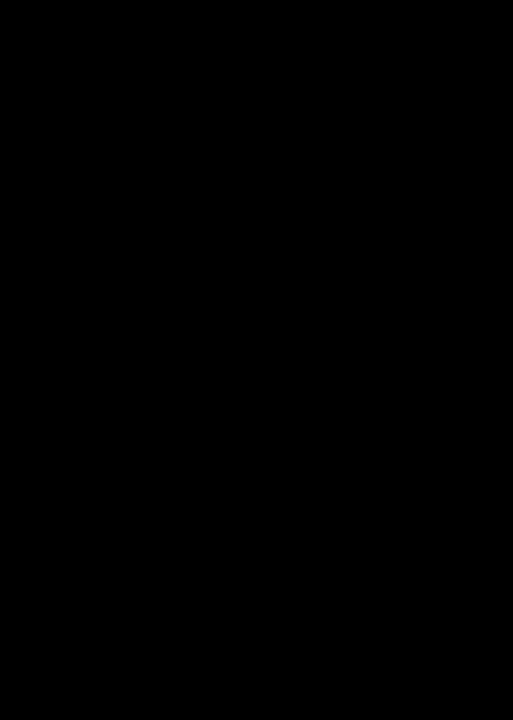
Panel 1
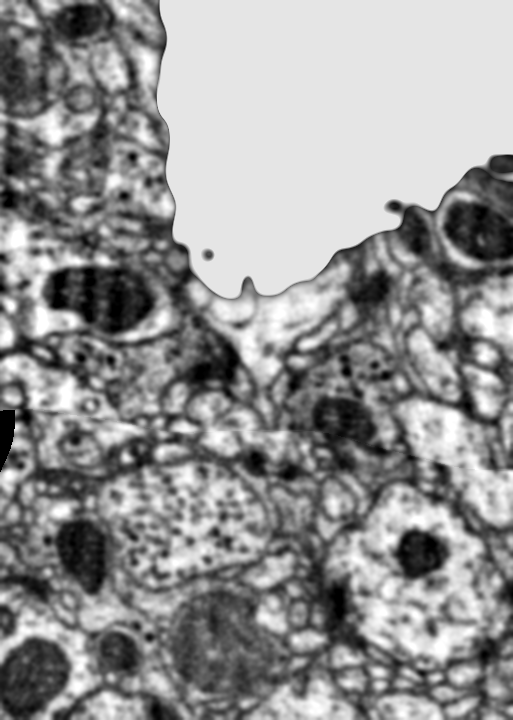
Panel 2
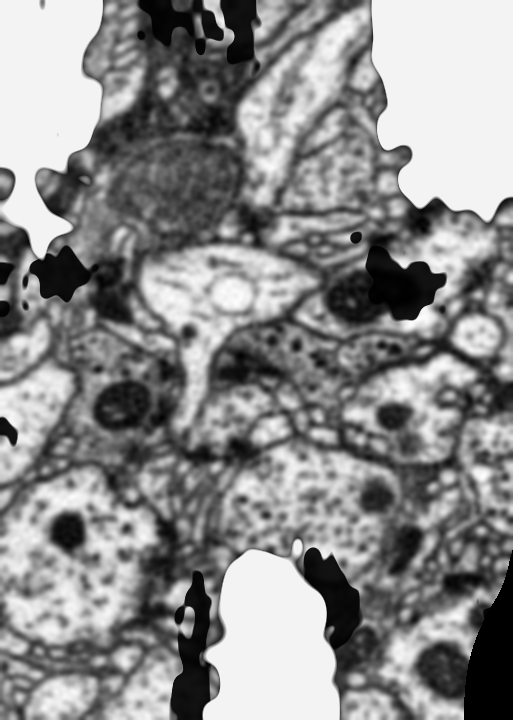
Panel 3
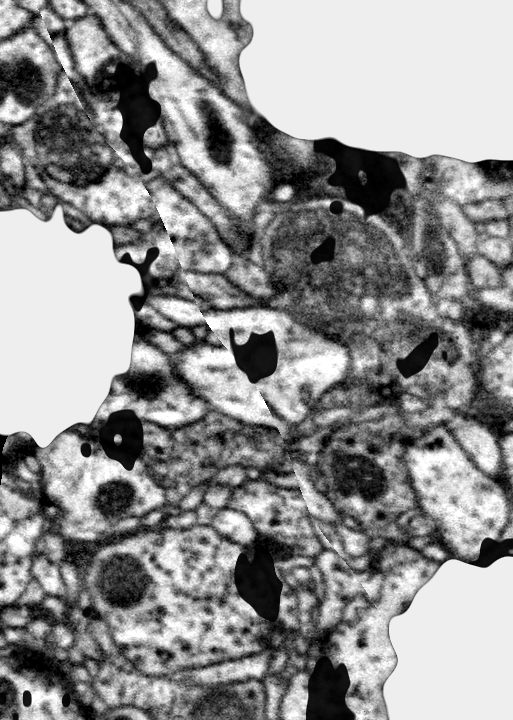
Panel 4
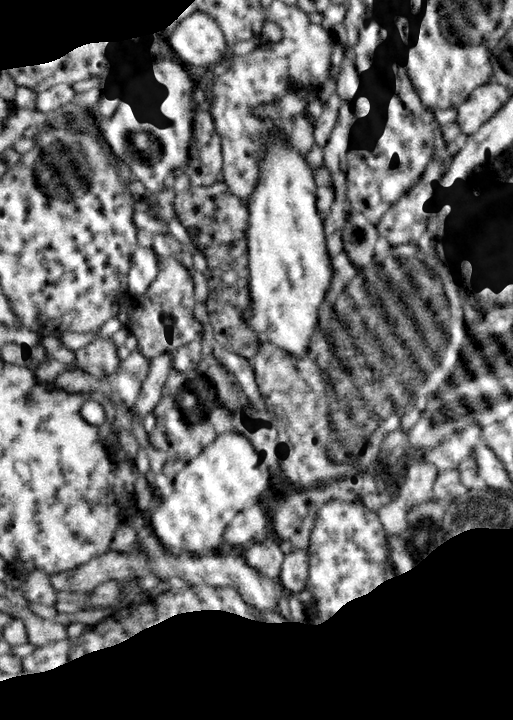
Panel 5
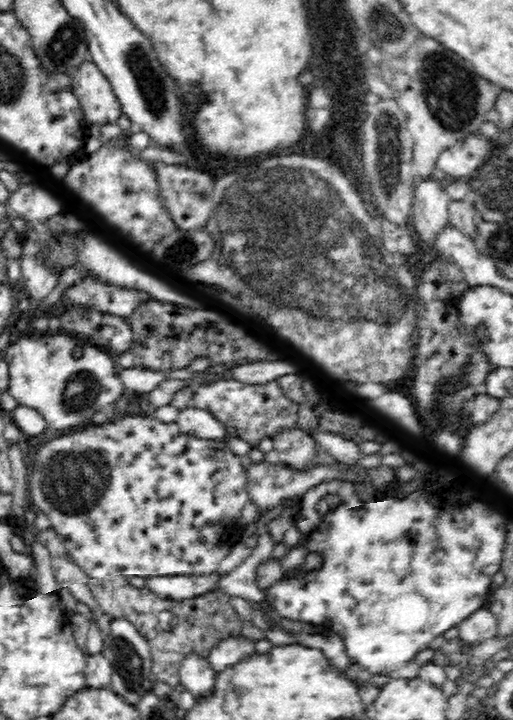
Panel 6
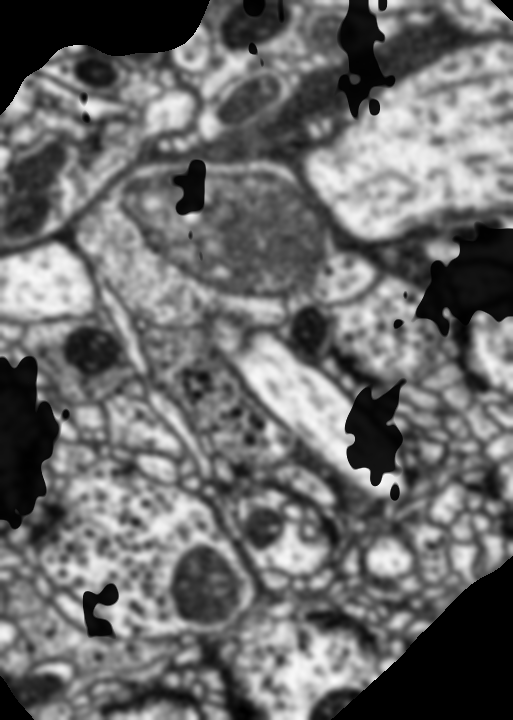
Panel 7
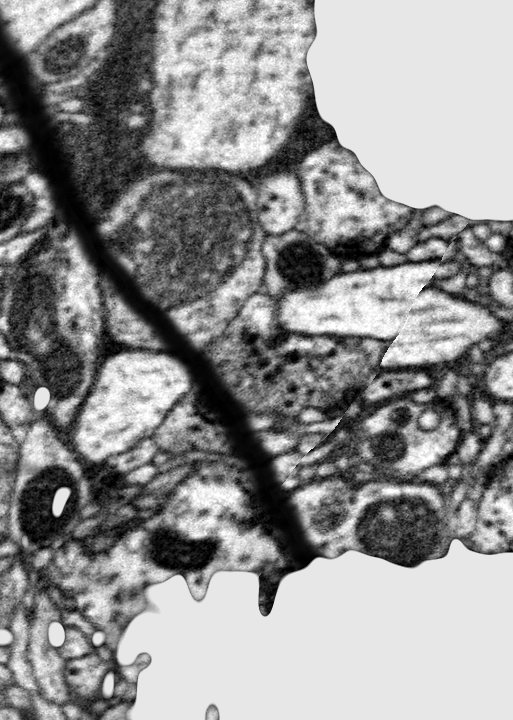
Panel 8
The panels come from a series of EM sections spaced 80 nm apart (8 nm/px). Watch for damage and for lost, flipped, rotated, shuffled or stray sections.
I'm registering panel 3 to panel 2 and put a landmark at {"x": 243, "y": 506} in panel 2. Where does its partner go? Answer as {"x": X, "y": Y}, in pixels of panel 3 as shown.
{"x": 246, "y": 489}

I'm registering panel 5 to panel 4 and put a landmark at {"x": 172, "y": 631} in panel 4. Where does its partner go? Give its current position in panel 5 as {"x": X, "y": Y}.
{"x": 30, "y": 234}

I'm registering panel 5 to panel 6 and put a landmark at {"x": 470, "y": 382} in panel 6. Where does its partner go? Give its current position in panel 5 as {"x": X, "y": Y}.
{"x": 289, "y": 544}

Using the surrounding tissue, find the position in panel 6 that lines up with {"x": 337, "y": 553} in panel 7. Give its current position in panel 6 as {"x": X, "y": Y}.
{"x": 15, "y": 351}

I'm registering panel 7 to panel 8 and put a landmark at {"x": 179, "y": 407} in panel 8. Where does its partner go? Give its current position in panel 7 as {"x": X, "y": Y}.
{"x": 60, "y": 328}

